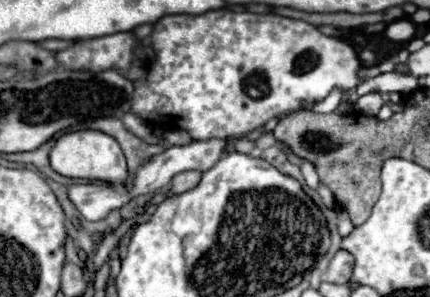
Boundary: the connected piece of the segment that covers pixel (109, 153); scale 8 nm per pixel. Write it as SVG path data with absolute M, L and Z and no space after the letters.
M76 130L76 132L66 132L62 134L52 150L50 150L50 166L68 178L86 178L86 180L102 180L102 182L120 182L124 184L128 178L128 170L126 170L126 158L122 156L120 144L100 132L100 130Z

